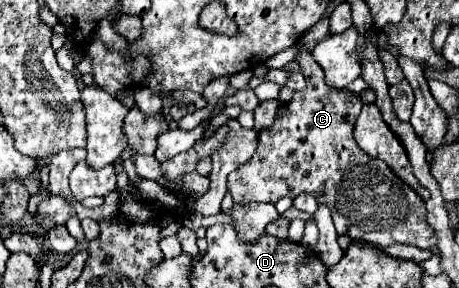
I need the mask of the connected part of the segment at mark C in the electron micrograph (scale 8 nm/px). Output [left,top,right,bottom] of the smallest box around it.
[228,43,438,249]

